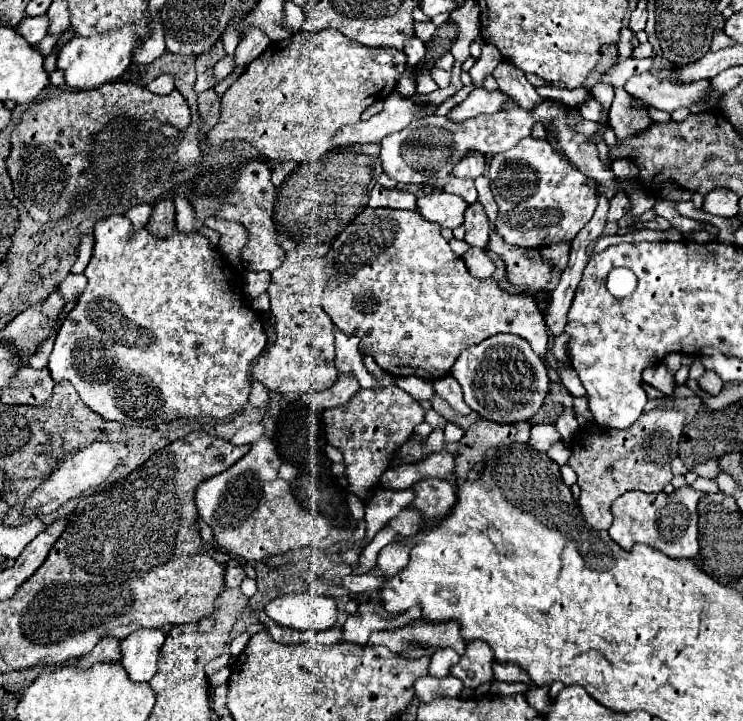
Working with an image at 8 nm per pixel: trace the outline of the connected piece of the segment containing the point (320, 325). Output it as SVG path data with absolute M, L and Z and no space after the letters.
M300 242L296 244L294 250L286 254L282 266L272 272L268 296L270 296L270 312L276 318L276 342L252 366L252 378L262 382L268 390L280 394L288 392L312 394L330 388L338 378L338 370L334 370L334 324L330 322L330 316L322 310L322 294L328 282L324 268L326 268L326 258L314 252L314 244Z

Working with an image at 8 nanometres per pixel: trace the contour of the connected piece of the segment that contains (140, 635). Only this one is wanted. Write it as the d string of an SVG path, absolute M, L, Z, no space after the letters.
M136 630L130 638L122 640L122 660L128 676L134 682L148 682L156 674L156 662L160 648L166 640L166 632L158 630Z

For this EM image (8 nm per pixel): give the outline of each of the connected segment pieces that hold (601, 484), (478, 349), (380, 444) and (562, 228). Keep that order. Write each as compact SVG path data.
M662 406L644 412L638 422L626 430L598 430L598 426L584 426L572 438L570 466L578 476L582 488L580 510L594 530L608 530L612 524L610 504L628 490L660 492L670 480L670 464L678 454L678 442L684 428L684 412Z
M494 334L466 348L452 366L452 376L460 382L466 404L496 424L516 424L534 418L550 392L550 378L540 356L534 354L526 340L514 334Z
M396 384L382 390L358 390L354 398L336 408L324 410L324 428L328 444L336 446L344 454L346 478L350 490L364 500L370 488L374 488L388 468L392 454L412 436L414 428L424 422L424 408L402 392Z
M524 138L518 142L516 148L496 154L490 160L488 178L492 180L490 188L494 192L496 204L498 204L498 218L494 222L496 232L504 238L504 242L510 242L514 246L522 248L546 248L550 244L558 242L570 242L592 218L596 210L596 194L588 188L586 178L580 170L576 170L570 162L562 160L558 152L550 146L548 140L536 140L536 138Z

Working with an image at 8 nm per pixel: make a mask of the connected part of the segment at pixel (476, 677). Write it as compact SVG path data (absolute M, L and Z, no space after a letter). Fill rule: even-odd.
M474 640L468 642L466 654L460 658L458 664L450 668L450 674L454 678L460 678L464 688L478 688L480 684L492 680L492 664L494 664L492 648L486 642Z

